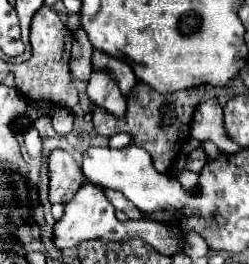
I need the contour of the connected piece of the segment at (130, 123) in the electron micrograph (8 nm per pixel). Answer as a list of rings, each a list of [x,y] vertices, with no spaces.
[[[138,81],[130,93],[128,99],[128,107],[126,107],[126,115],[124,117],[116,117],[110,115],[106,109],[102,107],[94,107],[92,111],[92,123],[98,135],[106,135],[112,137],[120,131],[128,131],[134,135],[134,145],[146,149],[154,161],[154,167],[160,169],[160,173],[168,173],[170,165],[178,159],[182,145],[186,143],[186,139],[190,137],[190,121],[192,115],[196,111],[196,107],[202,103],[204,99],[204,87],[192,87],[180,93],[158,93],[152,87],[148,87],[146,83]]]

